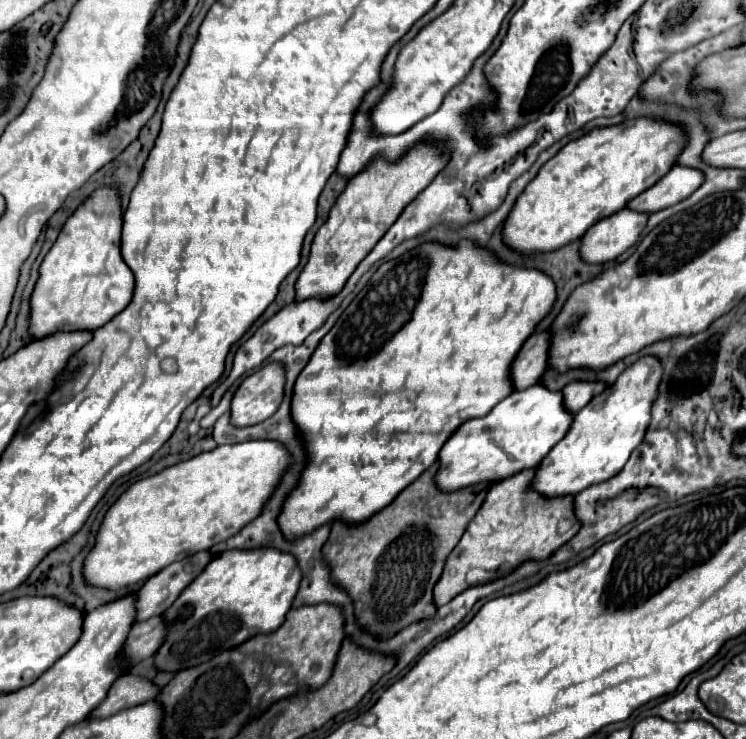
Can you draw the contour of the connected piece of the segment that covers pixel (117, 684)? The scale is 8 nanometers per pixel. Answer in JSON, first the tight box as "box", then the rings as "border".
{"box":[88,675,160,719],"border":[[[122,675],[114,681],[112,689],[108,691],[108,697],[88,715],[88,719],[106,719],[122,709],[146,703],[156,699],[160,689],[152,685],[152,681],[134,677],[134,675]]]}

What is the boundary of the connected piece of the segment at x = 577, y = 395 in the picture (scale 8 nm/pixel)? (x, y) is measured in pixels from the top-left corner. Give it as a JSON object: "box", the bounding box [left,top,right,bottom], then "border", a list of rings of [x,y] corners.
{"box":[564,381,606,415],"border":[[[574,381],[570,385],[566,385],[564,391],[564,407],[576,415],[586,403],[590,403],[596,395],[600,395],[606,389],[604,383],[582,383],[582,381]]]}

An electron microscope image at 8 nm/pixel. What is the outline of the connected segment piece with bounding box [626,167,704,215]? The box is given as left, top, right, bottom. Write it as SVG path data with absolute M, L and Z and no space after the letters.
M672 167L656 185L634 197L626 207L638 213L656 213L686 199L704 181L702 173L690 167Z

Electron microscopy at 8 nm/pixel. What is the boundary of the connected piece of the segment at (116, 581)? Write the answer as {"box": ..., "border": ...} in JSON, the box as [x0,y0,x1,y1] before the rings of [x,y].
{"box":[82,441,290,591],"border":[[[244,441],[236,445],[220,445],[214,451],[200,453],[188,461],[166,467],[152,477],[132,483],[106,511],[96,533],[96,543],[84,559],[82,575],[86,585],[118,591],[128,585],[146,581],[174,561],[182,561],[198,551],[208,551],[212,545],[226,541],[238,533],[252,517],[260,515],[264,501],[274,491],[280,475],[290,465],[290,455],[276,441]]]}

